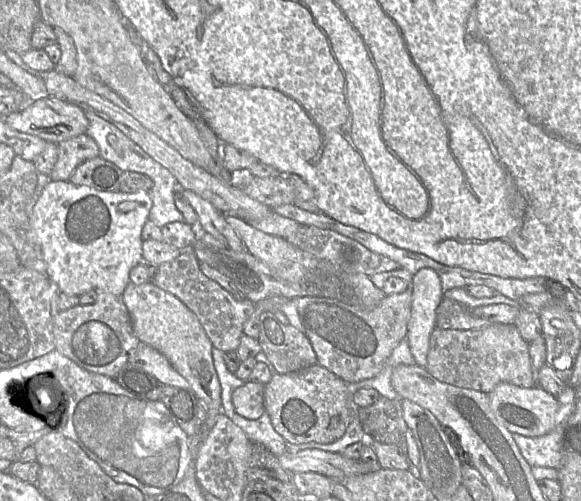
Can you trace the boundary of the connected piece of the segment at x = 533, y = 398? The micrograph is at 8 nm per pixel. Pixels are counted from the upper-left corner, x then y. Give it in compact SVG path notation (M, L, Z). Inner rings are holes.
M499 383L488 393L489 404L496 419L512 434L537 437L550 432L556 425L559 404L557 398L540 386L523 388L510 383Z

